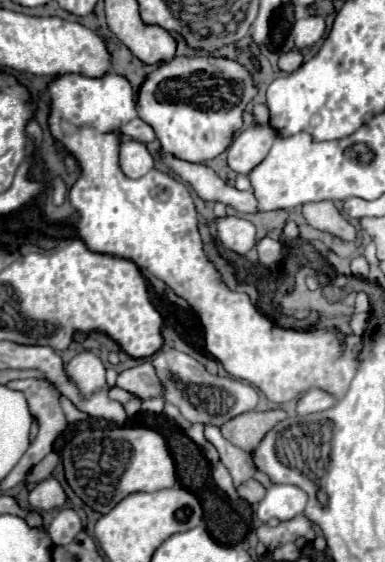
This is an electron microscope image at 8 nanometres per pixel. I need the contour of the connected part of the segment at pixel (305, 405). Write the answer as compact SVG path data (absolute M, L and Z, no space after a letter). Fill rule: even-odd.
M314 388L314 390L308 390L308 392L298 400L296 412L304 416L304 414L328 410L328 408L332 408L334 404L336 404L336 398L334 398L334 396L330 396L330 394L324 392L324 390Z

